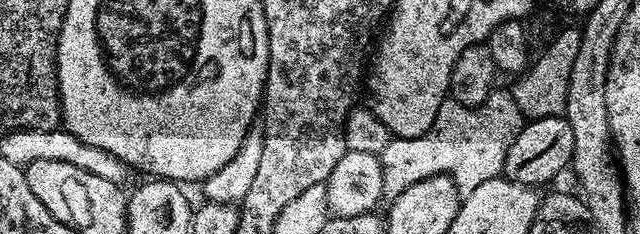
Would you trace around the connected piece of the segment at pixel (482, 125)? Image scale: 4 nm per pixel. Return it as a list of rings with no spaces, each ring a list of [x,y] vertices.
[[[493,90],[486,102],[482,102],[476,108],[467,108],[457,100],[445,98],[442,106],[438,106],[438,114],[430,130],[414,138],[393,138],[386,150],[380,152],[380,191],[385,197],[391,198],[402,194],[406,186],[414,186],[414,182],[422,178],[446,175],[456,183],[456,189],[460,193],[467,194],[474,190],[474,186],[482,186],[482,182],[497,179],[503,173],[506,154],[514,138],[518,138],[518,134],[524,129],[525,123],[526,117],[520,112],[511,91],[508,90]]]

